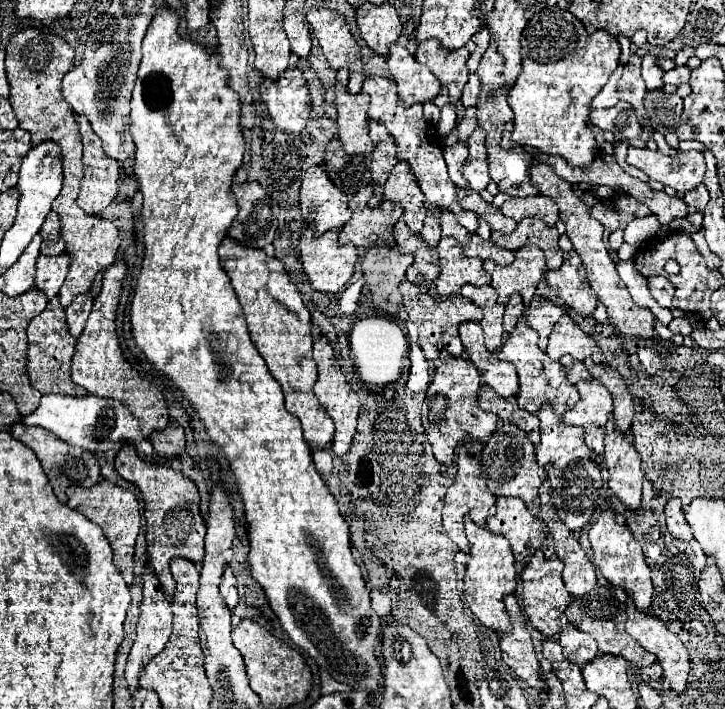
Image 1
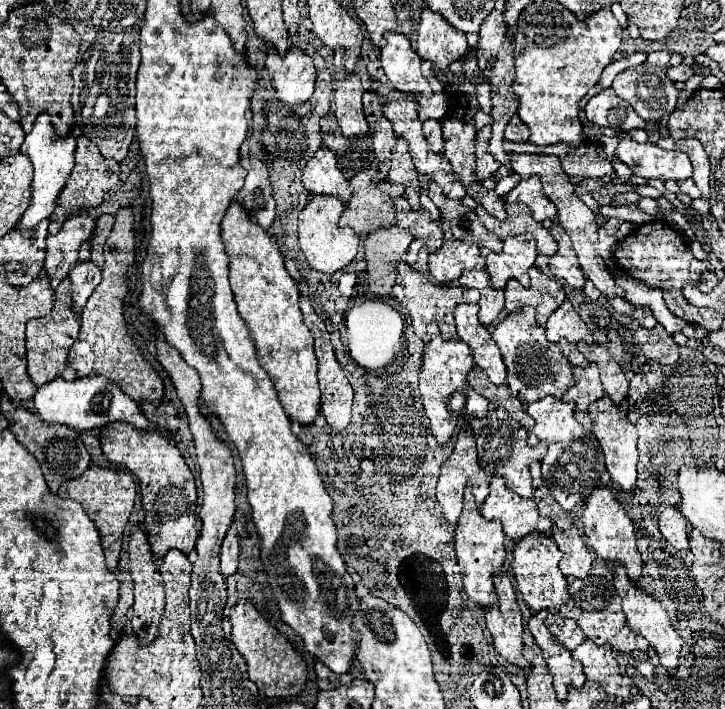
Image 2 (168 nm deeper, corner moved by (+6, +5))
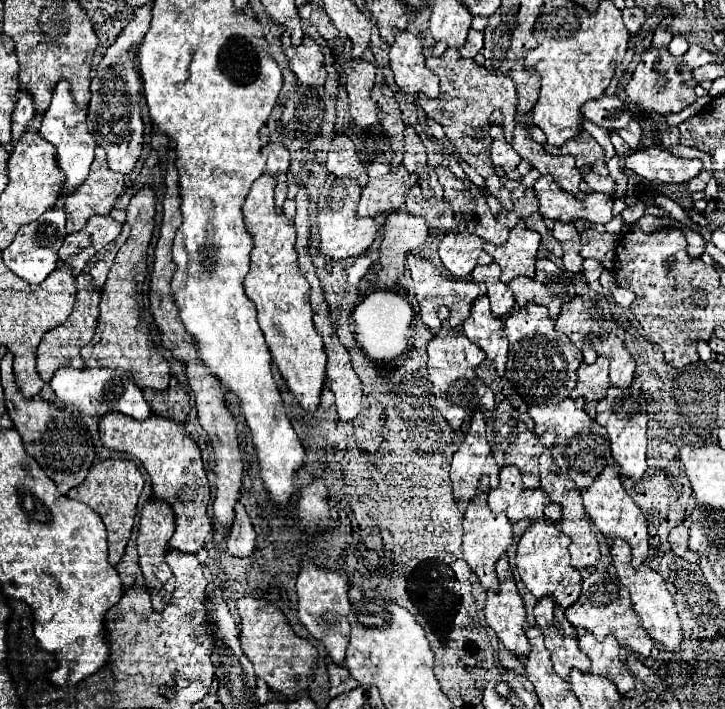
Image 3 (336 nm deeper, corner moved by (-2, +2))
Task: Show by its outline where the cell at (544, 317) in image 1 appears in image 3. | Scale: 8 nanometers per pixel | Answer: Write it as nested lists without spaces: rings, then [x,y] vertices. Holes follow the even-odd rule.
[[[537,259],[535,277],[523,279],[523,287],[529,287],[527,299],[549,309],[549,315],[555,319],[563,301],[569,301],[575,295],[571,273],[557,267],[551,259]]]

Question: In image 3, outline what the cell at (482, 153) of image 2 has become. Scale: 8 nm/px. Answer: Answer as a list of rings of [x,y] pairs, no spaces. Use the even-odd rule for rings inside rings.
[[[503,137],[493,139],[491,159],[493,159],[495,169],[505,169],[505,171],[513,171],[521,163],[521,157],[515,153],[511,143],[507,143]]]

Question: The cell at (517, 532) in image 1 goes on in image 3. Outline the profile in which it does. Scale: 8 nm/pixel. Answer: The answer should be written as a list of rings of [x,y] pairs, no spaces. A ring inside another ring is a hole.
[[[507,465],[501,469],[499,473],[499,487],[489,491],[489,507],[499,513],[503,511],[511,523],[523,521],[523,519],[546,519],[549,522],[559,521],[561,519],[562,508],[550,500],[547,493],[539,487],[539,489],[529,489],[525,487],[525,483],[521,481],[521,471],[515,465]]]

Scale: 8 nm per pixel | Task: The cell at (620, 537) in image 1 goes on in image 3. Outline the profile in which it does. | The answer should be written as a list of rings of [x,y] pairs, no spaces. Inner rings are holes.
[[[617,465],[605,467],[599,473],[599,477],[587,489],[583,489],[581,495],[583,495],[583,505],[585,505],[587,515],[601,529],[601,533],[605,533],[609,537],[625,539],[633,547],[633,563],[641,565],[647,559],[647,549],[649,549],[647,519],[643,517],[641,509],[633,503],[629,493],[625,491],[625,487],[621,483],[621,477],[619,477],[619,467]]]

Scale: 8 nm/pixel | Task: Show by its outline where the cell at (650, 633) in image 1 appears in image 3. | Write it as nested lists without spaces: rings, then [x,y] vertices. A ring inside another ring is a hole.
[[[623,539],[611,541],[611,557],[613,557],[613,565],[617,569],[621,583],[627,583],[627,589],[631,591],[631,605],[635,613],[641,617],[641,625],[649,631],[653,641],[659,641],[669,651],[677,651],[683,639],[683,625],[679,619],[679,611],[675,609],[675,603],[671,599],[671,593],[667,591],[665,579],[647,561],[643,561],[639,567],[633,567],[631,545],[627,545]]]

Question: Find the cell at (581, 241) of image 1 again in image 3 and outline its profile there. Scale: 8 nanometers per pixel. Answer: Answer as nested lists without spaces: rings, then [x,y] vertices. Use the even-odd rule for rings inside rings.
[[[525,115],[515,117],[515,131],[513,131],[513,149],[521,155],[521,159],[529,161],[533,169],[541,171],[543,175],[553,175],[555,183],[565,189],[567,193],[573,193],[577,199],[583,199],[583,191],[579,189],[581,183],[581,171],[575,167],[575,159],[571,155],[551,155],[547,153],[539,143],[535,143],[529,137],[527,131],[527,119]]]

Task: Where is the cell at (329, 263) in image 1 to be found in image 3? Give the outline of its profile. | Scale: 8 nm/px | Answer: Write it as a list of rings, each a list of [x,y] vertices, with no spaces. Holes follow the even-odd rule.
[[[339,179],[333,181],[329,191],[319,195],[319,237],[321,247],[319,251],[331,259],[345,259],[345,257],[359,257],[363,255],[377,237],[379,225],[371,217],[357,217],[357,203],[361,197],[361,187],[355,179]]]

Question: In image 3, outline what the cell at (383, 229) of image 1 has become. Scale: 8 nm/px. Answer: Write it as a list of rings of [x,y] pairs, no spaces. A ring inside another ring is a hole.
[[[379,155],[371,161],[367,168],[369,181],[367,187],[361,193],[361,201],[359,201],[359,217],[379,217],[383,213],[391,213],[391,211],[399,211],[399,207],[405,203],[405,193],[407,189],[411,189],[411,185],[417,183],[417,175],[409,173],[405,167],[392,168],[390,165],[391,157],[379,157]]]

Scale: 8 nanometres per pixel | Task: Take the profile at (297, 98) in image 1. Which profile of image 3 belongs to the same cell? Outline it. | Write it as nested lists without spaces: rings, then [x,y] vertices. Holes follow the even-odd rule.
[[[305,37],[303,43],[293,49],[289,63],[291,63],[291,69],[295,71],[299,83],[309,85],[309,87],[323,85],[323,81],[327,77],[323,53],[311,37]]]

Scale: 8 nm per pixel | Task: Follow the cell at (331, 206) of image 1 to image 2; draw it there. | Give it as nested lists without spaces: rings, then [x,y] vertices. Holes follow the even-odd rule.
[[[325,146],[319,148],[307,162],[301,182],[311,196],[335,196],[343,204],[351,198],[349,180],[339,170],[335,154]]]

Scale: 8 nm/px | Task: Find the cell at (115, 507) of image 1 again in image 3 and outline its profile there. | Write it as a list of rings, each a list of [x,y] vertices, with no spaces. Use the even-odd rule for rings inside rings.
[[[117,457],[117,459],[105,459],[99,463],[93,463],[85,481],[67,493],[67,497],[71,499],[79,499],[87,503],[103,519],[109,533],[109,563],[113,567],[119,563],[125,551],[125,545],[131,537],[131,529],[133,529],[135,513],[137,513],[137,499],[141,491],[143,491],[143,475],[139,467],[131,459]]]

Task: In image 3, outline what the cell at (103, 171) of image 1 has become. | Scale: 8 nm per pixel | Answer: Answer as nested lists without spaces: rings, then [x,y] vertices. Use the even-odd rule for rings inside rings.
[[[101,147],[95,149],[95,161],[87,179],[77,191],[65,197],[67,231],[79,231],[93,215],[109,215],[125,185],[125,175],[107,167],[107,157]]]

